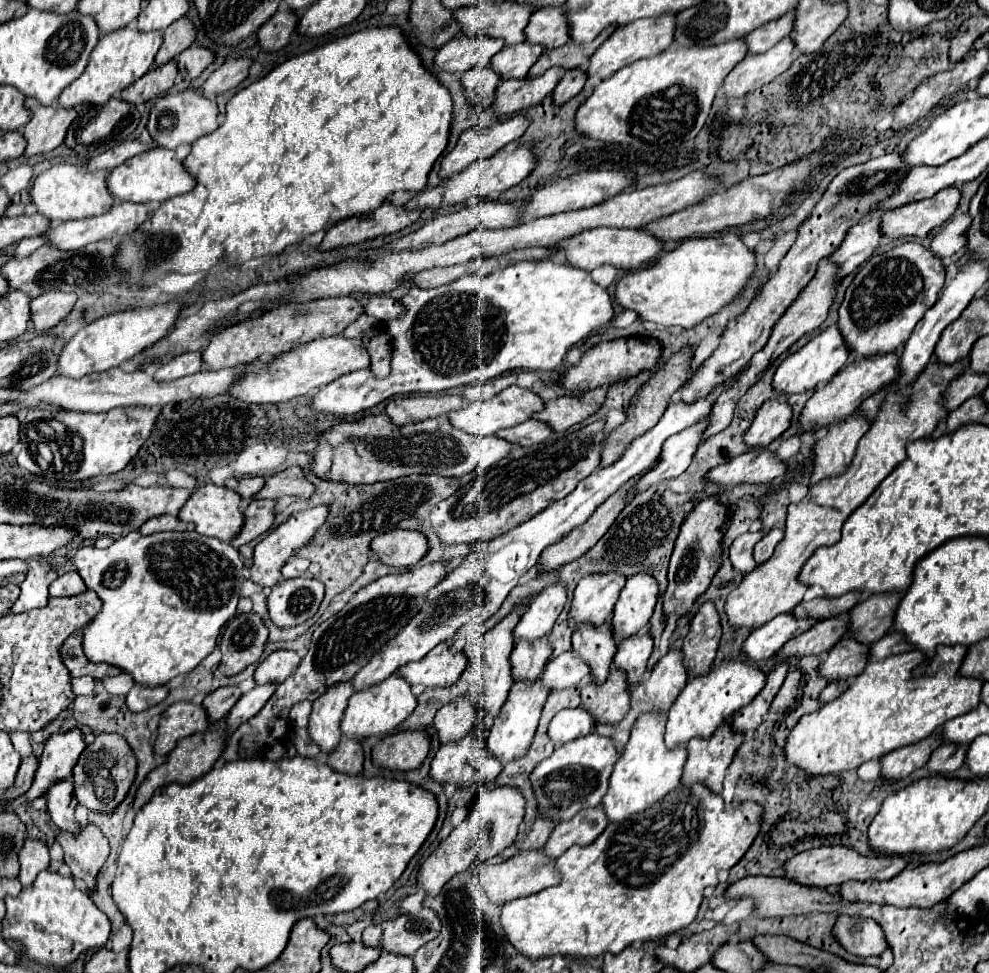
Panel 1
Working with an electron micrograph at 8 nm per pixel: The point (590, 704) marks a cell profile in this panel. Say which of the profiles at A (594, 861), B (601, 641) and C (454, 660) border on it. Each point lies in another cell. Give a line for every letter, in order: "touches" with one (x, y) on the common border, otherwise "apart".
A: apart
B: touches (603, 681)
C: apart

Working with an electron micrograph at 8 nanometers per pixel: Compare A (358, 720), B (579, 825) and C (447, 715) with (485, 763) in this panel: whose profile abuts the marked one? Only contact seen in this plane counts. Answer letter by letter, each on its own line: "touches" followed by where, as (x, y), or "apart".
A: apart
B: apart
C: touches (460, 738)

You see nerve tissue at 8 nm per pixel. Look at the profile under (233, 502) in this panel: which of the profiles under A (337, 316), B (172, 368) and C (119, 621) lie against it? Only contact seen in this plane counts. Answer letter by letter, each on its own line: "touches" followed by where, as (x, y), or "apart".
A: apart
B: apart
C: touches (211, 536)

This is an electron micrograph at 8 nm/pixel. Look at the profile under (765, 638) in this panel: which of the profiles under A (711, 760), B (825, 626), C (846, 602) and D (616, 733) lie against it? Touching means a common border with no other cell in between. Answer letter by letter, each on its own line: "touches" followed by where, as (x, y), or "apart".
A: apart
B: touches (795, 636)
C: touches (802, 617)
D: apart

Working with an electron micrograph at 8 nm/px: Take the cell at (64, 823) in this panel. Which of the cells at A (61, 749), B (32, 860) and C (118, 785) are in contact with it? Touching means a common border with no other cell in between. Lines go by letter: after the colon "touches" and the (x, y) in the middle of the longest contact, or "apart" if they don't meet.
A: touches (55, 782)
B: apart
C: touches (73, 790)

